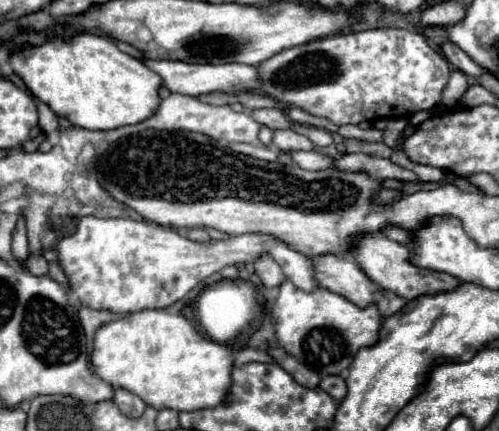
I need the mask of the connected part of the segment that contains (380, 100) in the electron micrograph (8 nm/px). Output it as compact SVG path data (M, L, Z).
M376 28L364 32L348 32L320 38L298 48L274 54L256 66L260 86L254 94L268 96L288 108L300 108L312 116L326 118L336 126L374 122L376 118L410 118L414 112L432 110L448 84L450 64L434 50L424 36L404 28Z

